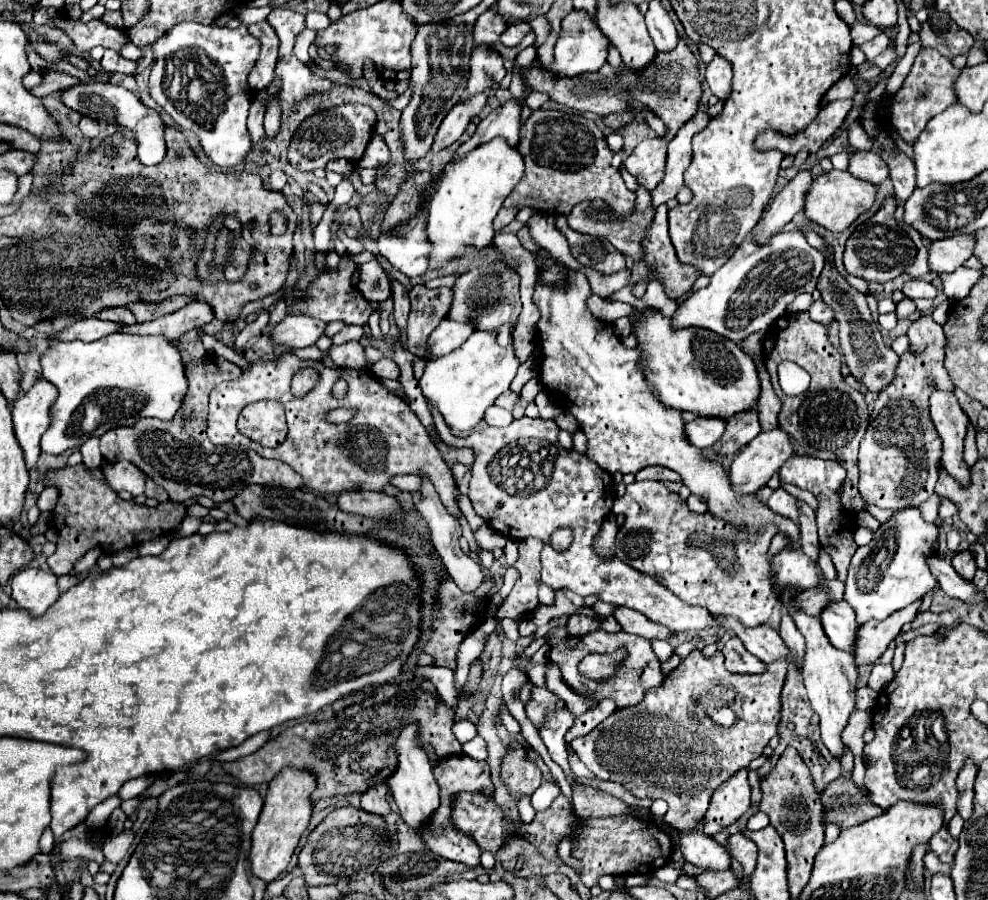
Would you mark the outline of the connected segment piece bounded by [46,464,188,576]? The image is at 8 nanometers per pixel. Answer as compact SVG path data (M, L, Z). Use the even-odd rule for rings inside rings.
M78 464L76 468L62 468L48 472L46 478L48 486L56 486L60 490L58 504L54 508L54 526L58 530L58 542L56 552L48 558L48 566L56 576L70 574L74 570L74 564L92 548L100 548L106 552L120 550L128 546L138 546L144 540L160 538L180 526L180 522L188 516L188 508L184 504L176 502L164 502L156 508L148 508L144 504L136 504L134 500L126 502L122 500L108 484L104 484L102 470L86 470L84 464Z

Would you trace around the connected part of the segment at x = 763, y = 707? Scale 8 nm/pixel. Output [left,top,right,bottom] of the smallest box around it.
[572,650,786,830]

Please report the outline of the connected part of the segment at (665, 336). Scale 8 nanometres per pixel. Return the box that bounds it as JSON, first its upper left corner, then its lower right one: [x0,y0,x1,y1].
[632,310,760,418]

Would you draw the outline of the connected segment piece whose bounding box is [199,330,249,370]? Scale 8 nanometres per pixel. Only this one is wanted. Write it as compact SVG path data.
M200 330L199 335L202 337L203 346L210 356L223 357L229 362L239 366L242 370L245 370L249 366L249 362L244 356L237 354L231 347L224 344L221 340L217 340L214 336L210 336L202 330Z

